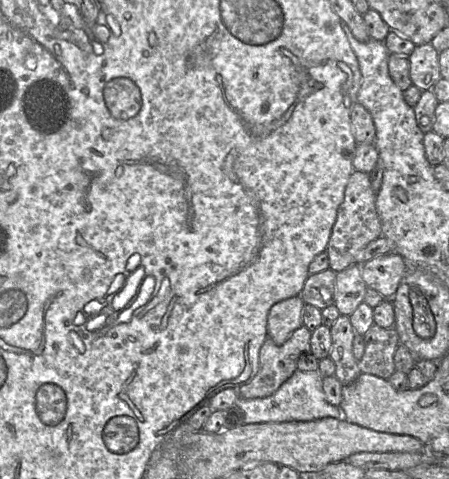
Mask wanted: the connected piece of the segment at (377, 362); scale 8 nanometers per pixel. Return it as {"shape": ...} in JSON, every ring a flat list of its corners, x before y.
{"shape":[[373,324,364,334,365,350,358,361,362,373,388,379,395,371,394,353,400,344,394,327,382,328]]}

